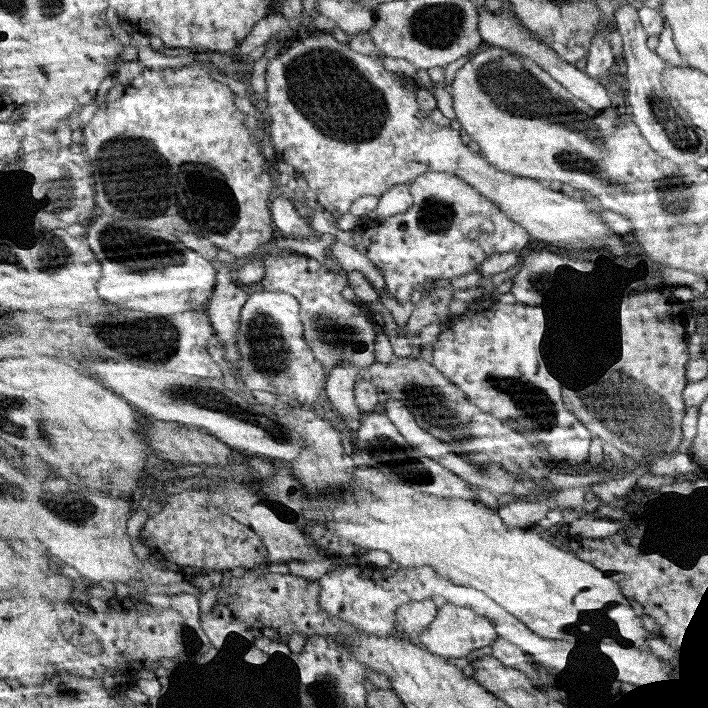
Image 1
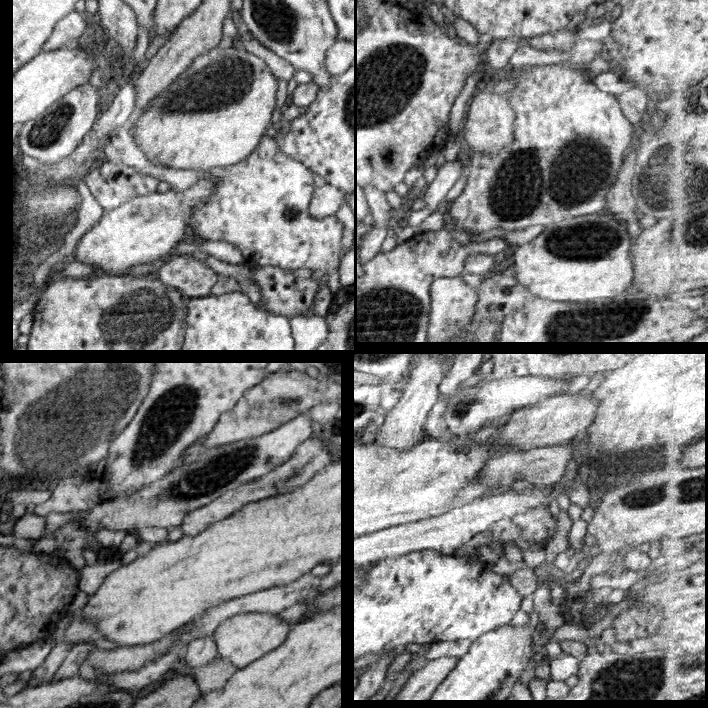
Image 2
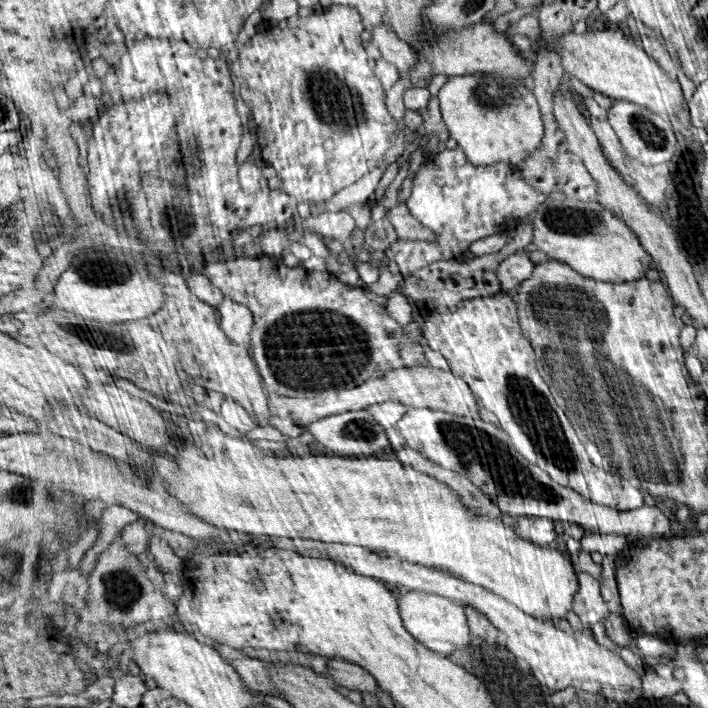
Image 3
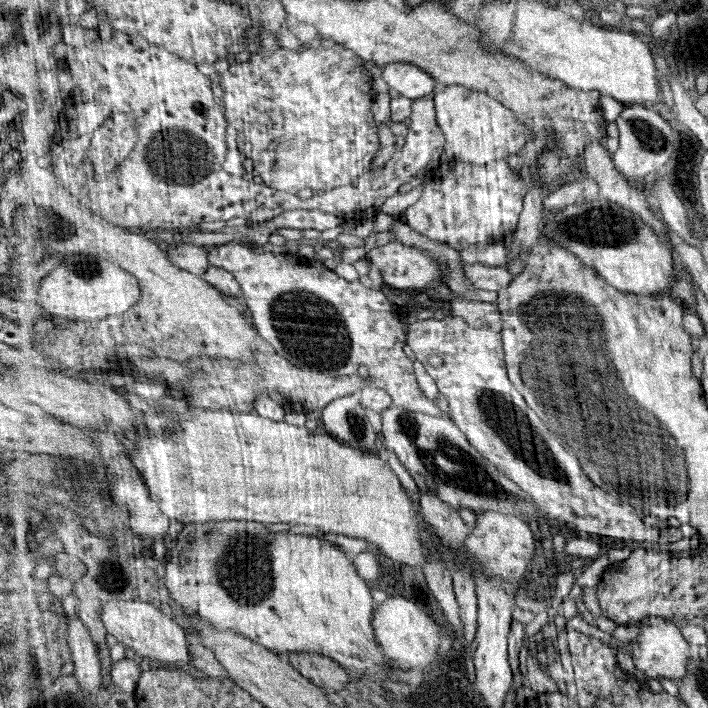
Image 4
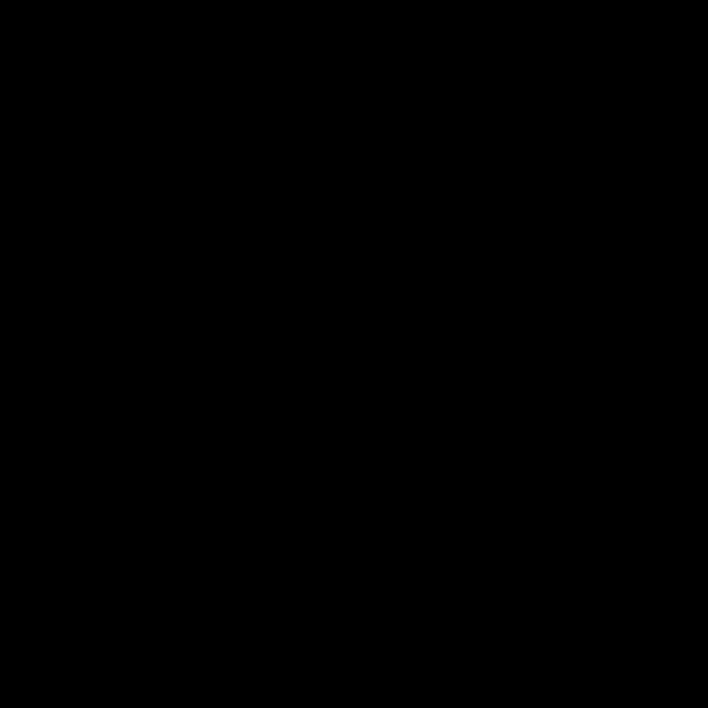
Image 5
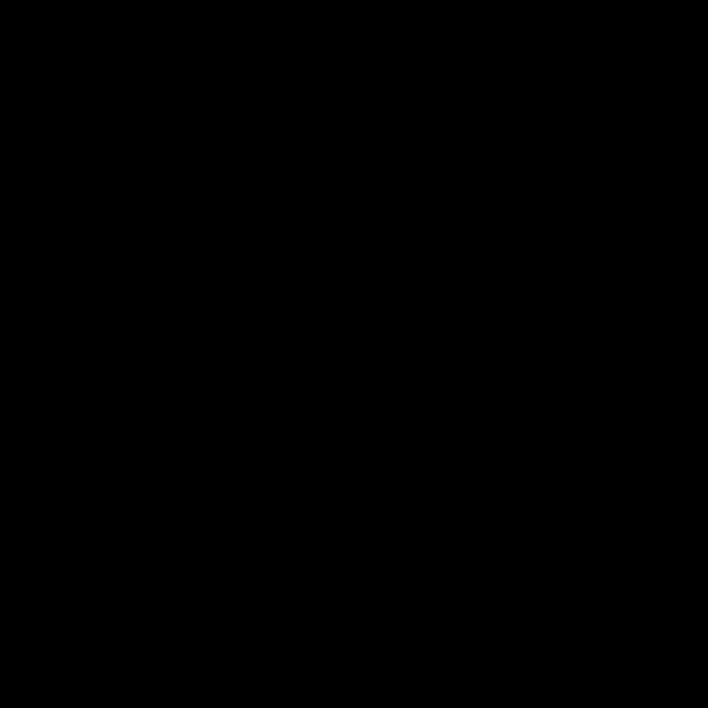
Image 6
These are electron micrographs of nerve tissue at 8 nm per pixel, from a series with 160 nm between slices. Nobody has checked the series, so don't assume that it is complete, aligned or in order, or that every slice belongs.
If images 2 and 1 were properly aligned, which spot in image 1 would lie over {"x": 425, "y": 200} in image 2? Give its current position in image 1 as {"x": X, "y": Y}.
{"x": 285, "y": 212}

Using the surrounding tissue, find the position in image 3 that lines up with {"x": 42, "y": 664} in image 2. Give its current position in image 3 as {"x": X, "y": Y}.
{"x": 648, "y": 657}

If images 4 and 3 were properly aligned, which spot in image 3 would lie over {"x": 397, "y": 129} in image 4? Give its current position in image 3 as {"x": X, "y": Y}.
{"x": 397, "y": 114}

